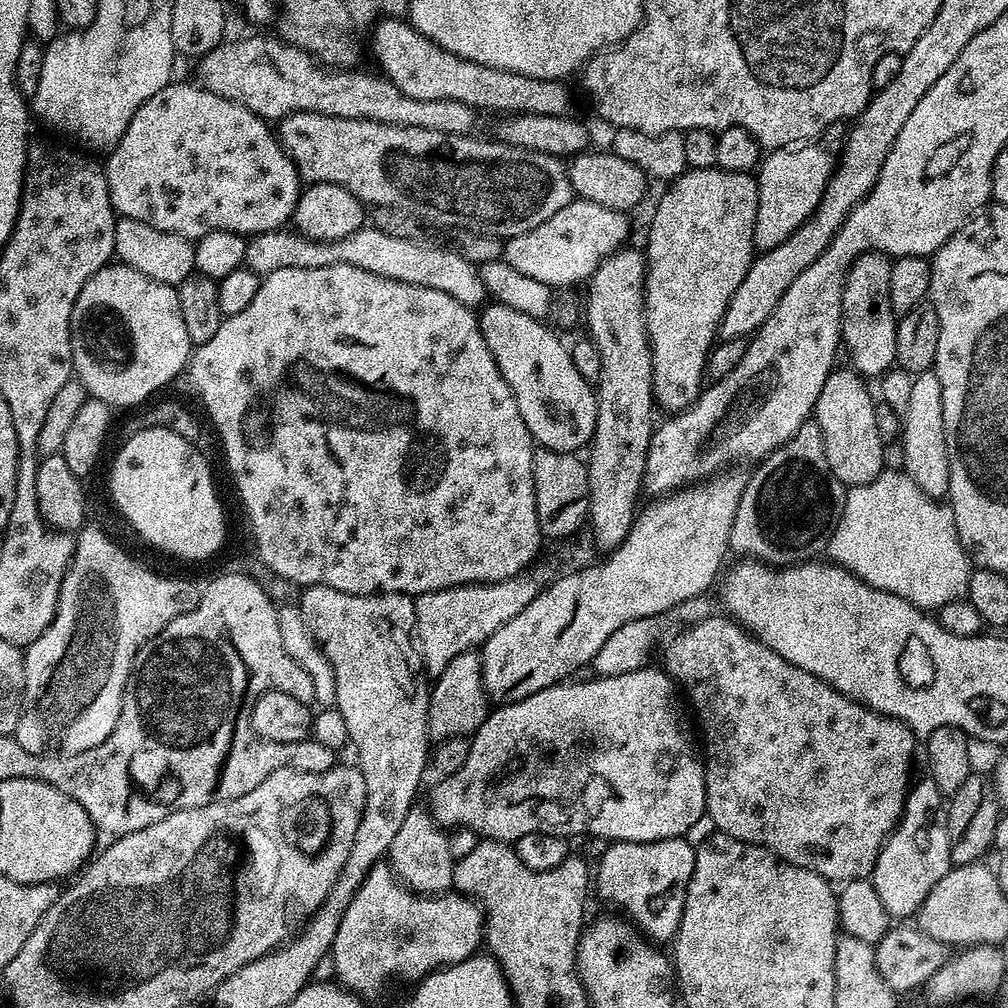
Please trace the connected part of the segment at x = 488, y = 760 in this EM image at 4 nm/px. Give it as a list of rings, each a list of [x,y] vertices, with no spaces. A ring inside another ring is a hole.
[[[645,666],[634,670],[632,673],[618,674],[617,677],[601,676],[599,678],[593,678],[594,680],[584,680],[581,684],[572,684],[576,682],[561,682],[554,685],[552,688],[538,690],[538,694],[530,694],[530,698],[526,698],[525,700],[513,700],[511,704],[502,704],[493,707],[491,711],[489,711],[488,717],[482,722],[482,726],[478,726],[478,730],[473,732],[470,737],[472,742],[472,745],[470,746],[470,755],[466,758],[466,763],[462,765],[462,770],[458,770],[458,774],[454,774],[453,776],[444,776],[443,778],[440,778],[440,781],[433,786],[432,793],[429,794],[428,801],[426,801],[428,811],[431,812],[432,817],[435,818],[437,824],[445,830],[469,828],[470,830],[474,830],[482,838],[498,840],[501,842],[515,842],[518,838],[522,838],[526,834],[534,834],[535,832],[559,836],[561,838],[573,838],[572,836],[601,836],[601,838],[604,839],[604,842],[619,842],[622,840],[625,840],[626,842],[654,842],[655,840],[670,840],[683,837],[690,830],[690,826],[694,826],[694,822],[698,822],[698,818],[702,818],[706,815],[706,809],[704,807],[704,803],[706,802],[704,762],[701,753],[698,751],[697,737],[696,740],[692,737],[692,728],[688,725],[687,718],[684,717],[685,705],[678,695],[677,685],[667,672],[661,670],[659,667],[656,668]]]

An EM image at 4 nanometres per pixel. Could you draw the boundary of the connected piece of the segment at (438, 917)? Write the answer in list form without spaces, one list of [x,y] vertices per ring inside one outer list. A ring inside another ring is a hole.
[[[376,863],[366,874],[362,886],[354,894],[350,906],[340,919],[338,934],[334,934],[330,961],[336,971],[335,979],[348,991],[359,994],[368,988],[376,976],[392,972],[392,968],[408,968],[408,972],[417,972],[421,978],[429,972],[445,966],[460,964],[471,956],[477,955],[484,940],[484,910],[475,900],[463,894],[421,894],[405,888],[396,879],[395,872],[387,863]]]

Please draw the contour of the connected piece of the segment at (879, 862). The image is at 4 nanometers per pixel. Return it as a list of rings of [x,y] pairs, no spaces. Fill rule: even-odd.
[[[930,778],[923,779],[917,779],[909,787],[900,823],[881,846],[870,877],[874,890],[878,890],[878,898],[882,898],[882,906],[886,906],[892,918],[915,917],[926,894],[934,890],[937,882],[954,866],[950,858],[946,797]]]

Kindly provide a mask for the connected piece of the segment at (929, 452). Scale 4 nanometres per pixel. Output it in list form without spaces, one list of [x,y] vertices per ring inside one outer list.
[[[935,371],[913,377],[910,403],[902,414],[902,445],[904,444],[903,471],[928,496],[944,498],[950,482],[950,458],[946,446],[946,430],[942,422],[942,390]]]

